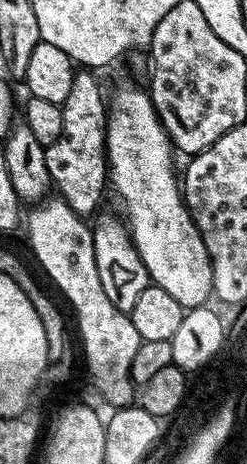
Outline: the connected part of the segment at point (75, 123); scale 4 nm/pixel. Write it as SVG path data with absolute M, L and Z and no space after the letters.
M90 71L75 72L68 99L61 105L64 127L60 139L46 146L44 163L48 163L48 175L57 196L76 211L76 215L90 219L99 212L98 204L108 193L108 166L106 163L106 119L108 101L102 98L102 87Z

